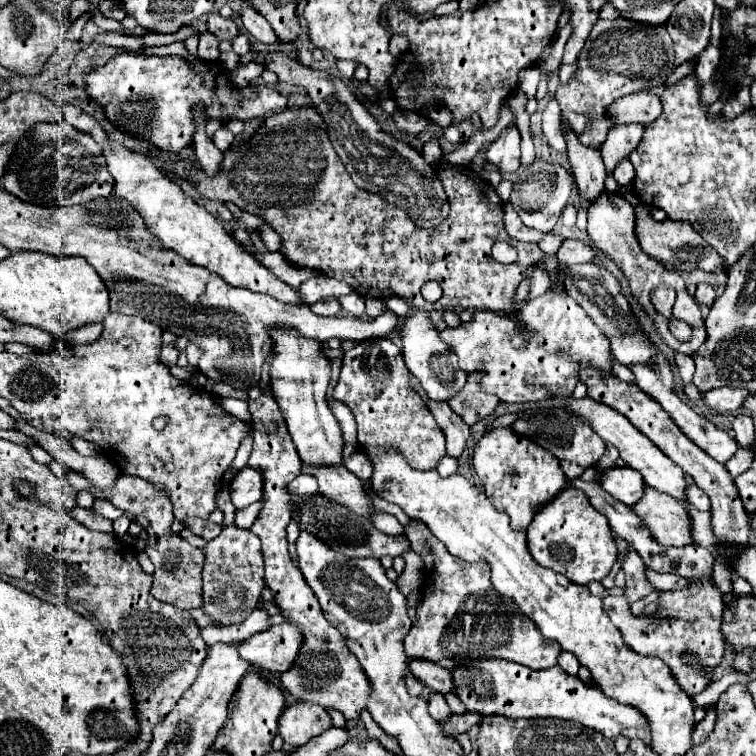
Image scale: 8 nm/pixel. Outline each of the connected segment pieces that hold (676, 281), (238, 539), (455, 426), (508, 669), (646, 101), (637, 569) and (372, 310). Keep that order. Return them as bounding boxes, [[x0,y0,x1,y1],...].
[[588,196,704,356],[204,526,264,626],[430,400,470,458],[452,660,652,748],[610,92,662,124],[622,548,654,604],[366,300,388,318]]

